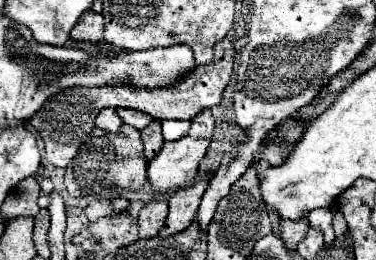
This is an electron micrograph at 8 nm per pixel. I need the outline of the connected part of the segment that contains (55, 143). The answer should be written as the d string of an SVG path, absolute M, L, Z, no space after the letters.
M224 38L214 46L214 62L196 66L188 74L186 82L154 90L132 88L132 86L96 86L96 88L72 86L68 90L64 88L58 94L50 96L46 104L28 122L38 130L38 134L46 144L48 162L64 168L74 158L74 154L94 128L94 118L102 108L134 108L150 114L156 120L192 120L200 110L220 104L222 92L232 80L234 62L236 62L234 40Z

